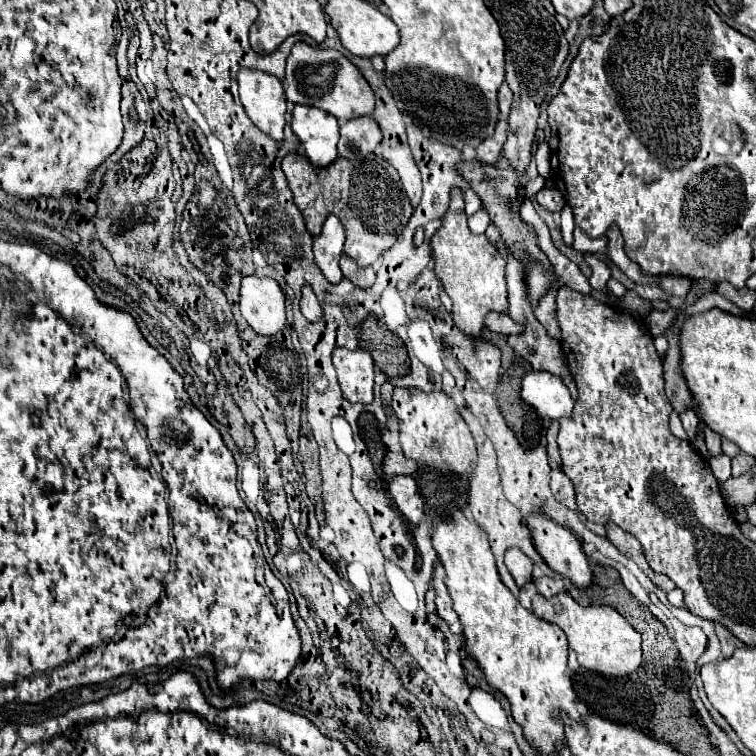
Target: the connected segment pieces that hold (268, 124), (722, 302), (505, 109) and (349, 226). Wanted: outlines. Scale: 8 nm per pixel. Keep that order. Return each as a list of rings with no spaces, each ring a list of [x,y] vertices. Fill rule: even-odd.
[[[243,69],[237,75],[239,97],[247,117],[271,139],[283,139],[287,97],[281,81],[265,71]]]
[[[707,293],[707,295],[699,297],[699,299],[697,299],[693,305],[685,307],[685,315],[689,317],[689,315],[695,315],[695,313],[709,311],[709,309],[713,309],[713,307],[719,307],[719,309],[729,311],[729,313],[735,313],[737,316],[748,316],[748,313],[741,311],[741,309],[737,309],[737,307],[735,307],[731,301],[727,301],[727,299],[725,299],[725,297],[721,297],[719,293]]]
[[[503,83],[501,87],[499,87],[498,91],[498,103],[499,103],[499,119],[501,119],[501,115],[508,119],[509,111],[511,111],[511,104],[513,100],[513,93],[509,88],[507,83]]]
[[[289,153],[283,159],[283,171],[293,191],[293,201],[305,217],[307,231],[313,237],[319,235],[325,217],[335,213],[347,231],[345,253],[355,259],[359,267],[375,263],[377,257],[395,243],[413,213],[397,169],[383,157],[355,161],[337,157],[327,167],[313,167],[305,155]]]

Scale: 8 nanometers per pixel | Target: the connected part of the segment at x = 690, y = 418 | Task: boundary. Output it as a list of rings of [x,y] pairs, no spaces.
[[[683,409],[683,413],[679,417],[683,421],[683,427],[687,432],[688,439],[693,439],[699,426],[699,420],[695,417],[693,409]]]

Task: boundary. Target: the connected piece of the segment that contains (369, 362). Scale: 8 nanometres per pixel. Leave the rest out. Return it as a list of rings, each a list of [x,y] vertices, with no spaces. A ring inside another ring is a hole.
[[[343,349],[333,351],[333,365],[337,369],[337,379],[343,397],[351,403],[371,403],[373,401],[373,359],[369,351],[363,349]]]

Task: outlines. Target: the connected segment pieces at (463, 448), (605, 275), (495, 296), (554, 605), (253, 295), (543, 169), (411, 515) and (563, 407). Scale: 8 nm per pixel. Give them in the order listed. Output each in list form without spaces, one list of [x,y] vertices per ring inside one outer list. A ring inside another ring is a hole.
[[[395,387],[391,407],[399,417],[401,447],[409,459],[415,459],[419,465],[471,477],[471,465],[477,461],[475,441],[451,395],[445,391],[425,393],[415,387]]]
[[[587,253],[585,259],[587,259],[587,263],[589,263],[591,269],[593,269],[593,273],[591,273],[591,277],[589,277],[591,287],[593,287],[595,291],[607,291],[607,281],[611,279],[611,269],[609,269],[609,265],[607,265],[605,261],[601,261],[599,257],[591,255],[591,253]]]
[[[451,191],[451,205],[443,215],[441,227],[431,237],[435,273],[441,279],[447,295],[453,299],[453,319],[471,337],[479,337],[481,323],[489,311],[507,311],[507,285],[503,271],[507,261],[501,257],[497,247],[485,235],[473,235],[467,227],[463,191]]]
[[[559,593],[551,599],[535,595],[533,613],[565,631],[569,647],[579,657],[579,665],[589,671],[597,671],[601,675],[627,675],[641,665],[641,635],[613,607],[581,607],[569,593]]]
[[[243,277],[241,281],[241,315],[259,335],[275,335],[287,325],[285,293],[269,277]]]
[[[543,141],[543,143],[539,143],[537,153],[535,153],[537,171],[539,171],[541,177],[549,177],[549,171],[551,171],[551,167],[549,167],[549,159],[551,159],[551,151],[549,151],[549,145]]]
[[[393,477],[387,485],[389,495],[395,499],[399,511],[411,525],[419,525],[423,517],[423,499],[413,477]]]
[[[531,371],[523,377],[521,397],[533,405],[541,417],[559,421],[573,411],[569,389],[557,375],[551,375],[547,371]]]

